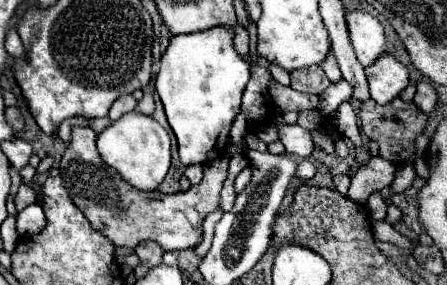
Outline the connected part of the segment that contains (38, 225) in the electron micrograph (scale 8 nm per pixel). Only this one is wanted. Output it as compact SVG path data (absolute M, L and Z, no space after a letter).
M33 203L33 205L25 207L17 215L17 231L19 231L19 235L39 233L43 229L43 225L45 225L45 213L43 213L39 203Z

